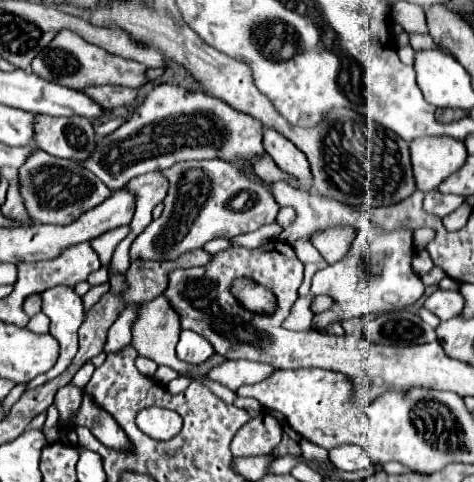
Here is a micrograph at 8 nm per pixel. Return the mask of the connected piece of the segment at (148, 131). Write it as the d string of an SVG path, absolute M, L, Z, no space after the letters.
M161 84L147 94L131 120L99 142L99 148L95 148L91 160L85 160L83 166L115 192L135 176L165 170L183 160L235 160L243 156L249 162L249 176L261 182L251 164L251 158L265 150L261 136L263 124L231 108L227 102L203 92L187 92L179 86Z

